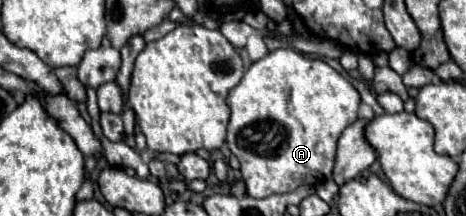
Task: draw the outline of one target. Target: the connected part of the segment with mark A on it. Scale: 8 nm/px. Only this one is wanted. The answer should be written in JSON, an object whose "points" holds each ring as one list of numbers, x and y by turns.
{"points":[[276,49,250,65,242,81,228,93,226,103,230,107,226,145,240,161,240,173,248,187,248,195,268,197,288,193,298,185,318,185,330,179,336,141,340,133,356,121,360,95,328,63,306,59,294,49]]}

